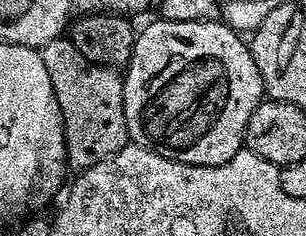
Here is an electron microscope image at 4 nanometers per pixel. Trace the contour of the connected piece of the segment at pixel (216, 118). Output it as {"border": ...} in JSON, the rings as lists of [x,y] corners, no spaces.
{"border":[[[158,17],[157,22],[149,22],[145,27],[140,27],[139,33],[133,39],[133,51],[129,57],[128,66],[123,70],[123,112],[127,120],[130,139],[136,145],[153,150],[159,156],[169,158],[173,162],[182,162],[192,166],[218,166],[227,164],[231,156],[235,156],[245,146],[245,133],[247,132],[247,120],[251,120],[251,112],[266,97],[265,85],[259,76],[259,68],[253,59],[253,53],[249,51],[249,42],[238,31],[225,25],[224,21],[211,22],[172,22],[163,17]]]}

